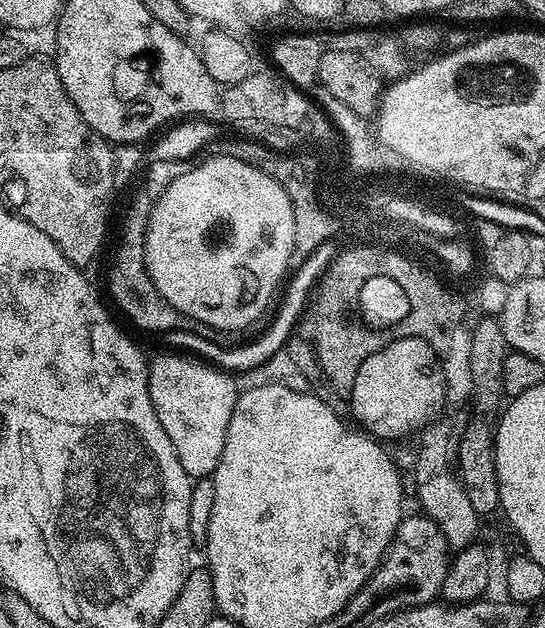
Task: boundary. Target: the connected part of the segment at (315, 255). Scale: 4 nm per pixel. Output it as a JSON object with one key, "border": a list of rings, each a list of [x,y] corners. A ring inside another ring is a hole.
{"border":[[[329,240],[324,241],[323,243],[319,243],[319,247],[315,247],[315,251],[311,251],[311,255],[307,255],[307,259],[303,259],[301,265],[296,266],[296,268],[292,270],[291,276],[287,281],[289,290],[286,291],[285,298],[282,299],[281,306],[278,307],[277,314],[273,317],[273,322],[271,322],[254,341],[249,341],[246,345],[237,345],[234,349],[231,349],[207,339],[208,336],[204,334],[191,333],[184,329],[176,329],[166,334],[165,341],[168,341],[170,348],[195,354],[202,360],[213,364],[216,368],[222,368],[226,371],[259,368],[264,361],[271,360],[276,353],[280,354],[282,350],[284,350],[289,337],[295,333],[299,322],[302,320],[303,314],[306,312],[314,286],[327,271],[327,265],[331,263],[334,255],[335,245],[330,243]]]}

